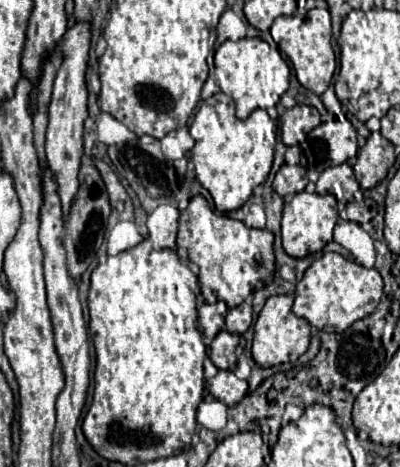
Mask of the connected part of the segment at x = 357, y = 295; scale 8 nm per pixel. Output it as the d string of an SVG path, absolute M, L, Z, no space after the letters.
M324 253L318 257L304 273L302 281L296 285L294 313L304 317L320 331L342 333L358 319L368 317L380 303L382 297L382 277L376 269L366 269L338 253Z

